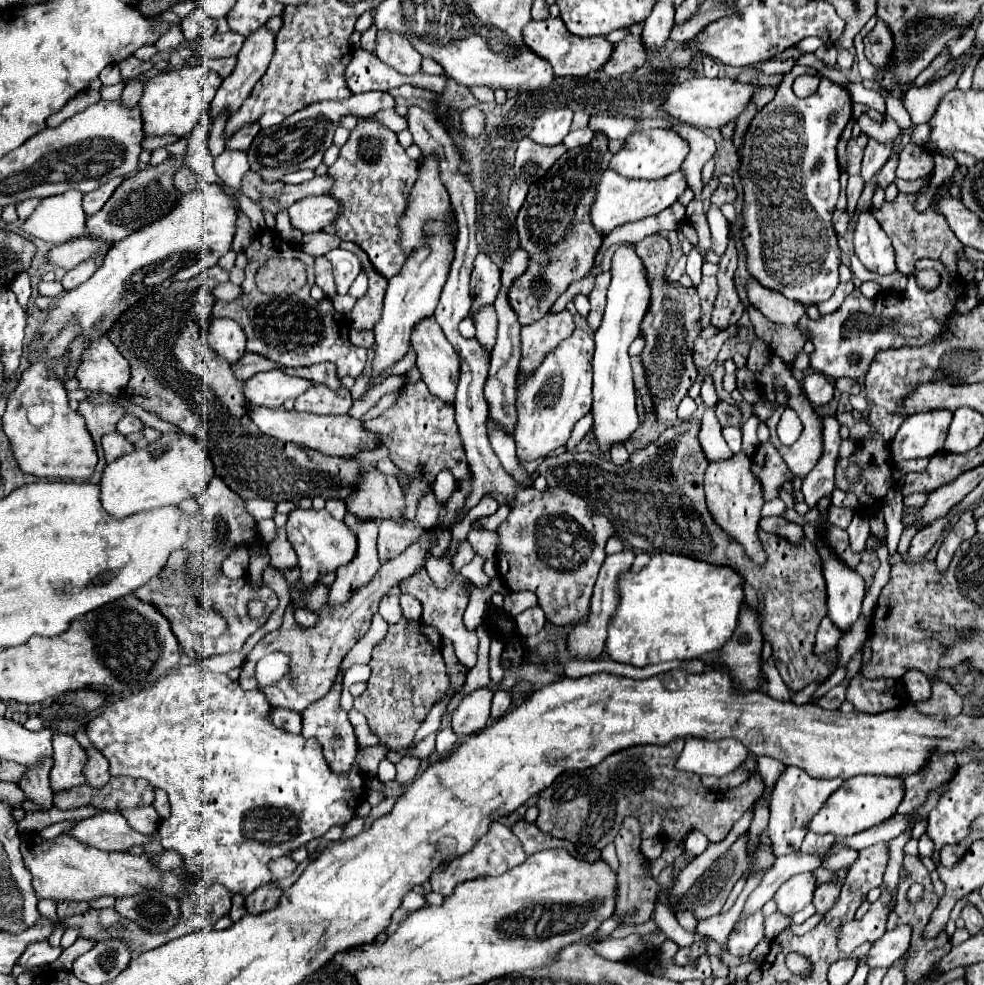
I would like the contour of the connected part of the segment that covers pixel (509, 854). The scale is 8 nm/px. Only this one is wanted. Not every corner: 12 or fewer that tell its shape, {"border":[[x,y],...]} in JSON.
{"border":[[492,822],[470,852],[434,870],[434,892],[500,876],[526,854],[512,830]]}

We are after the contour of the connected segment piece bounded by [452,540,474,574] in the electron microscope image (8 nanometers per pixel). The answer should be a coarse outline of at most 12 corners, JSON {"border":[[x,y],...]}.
{"border":[[468,540],[456,546],[452,570],[458,574],[474,558]]}

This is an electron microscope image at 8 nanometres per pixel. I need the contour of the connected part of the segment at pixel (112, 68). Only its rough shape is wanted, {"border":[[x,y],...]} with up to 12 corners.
{"border":[[110,64],[100,72],[103,85],[122,82],[120,69]]}

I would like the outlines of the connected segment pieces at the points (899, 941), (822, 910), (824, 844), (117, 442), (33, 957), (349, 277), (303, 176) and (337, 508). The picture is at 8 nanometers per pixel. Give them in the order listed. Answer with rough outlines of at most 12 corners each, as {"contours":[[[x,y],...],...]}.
{"contours":[[[902,924],[872,944],[870,966],[892,966],[910,946]],[[840,884],[816,888],[812,904],[818,914],[826,914],[840,894]],[[808,832],[802,852],[824,852],[832,834]],[[110,432],[102,438],[106,462],[134,452],[122,434]],[[48,942],[26,948],[18,964],[26,968],[54,962],[62,948]],[[334,248],[326,254],[332,262],[338,294],[346,294],[360,274],[354,252]],[[314,170],[284,174],[286,184],[300,184],[314,178]],[[334,498],[326,502],[328,510],[336,520],[346,514],[344,500]]]}

